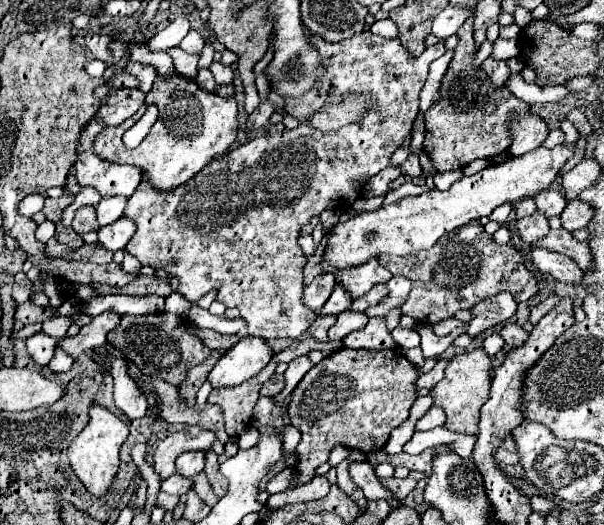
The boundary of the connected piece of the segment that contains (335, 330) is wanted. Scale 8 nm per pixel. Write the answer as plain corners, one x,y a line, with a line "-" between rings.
344,311
336,317
336,323
328,329
328,339
344,339
350,331
354,329
362,329
368,323
366,313
352,313
352,311

